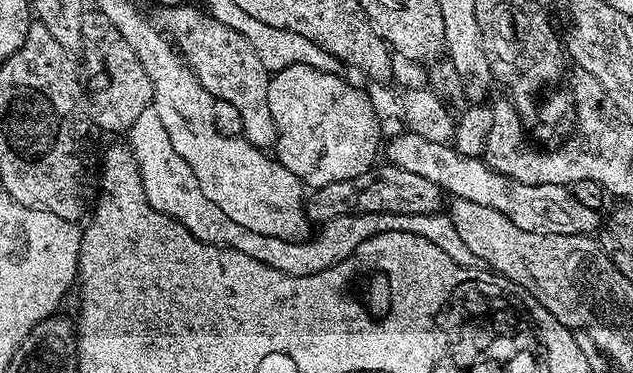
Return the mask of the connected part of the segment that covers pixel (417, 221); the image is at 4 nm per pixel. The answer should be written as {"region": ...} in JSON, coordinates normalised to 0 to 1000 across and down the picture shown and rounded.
{"region":[[[239,282],[215,314],[202,354],[202,391],[212,416],[212,437],[218,445],[221,485],[227,496],[227,528],[234,528],[234,550],[265,582],[272,582],[291,614],[324,651],[338,651],[344,662],[365,662],[368,673],[385,678],[430,721],[442,721],[450,737],[491,737],[506,732],[520,716],[529,716],[543,700],[575,646],[594,635],[600,625],[630,619],[651,625],[682,646],[689,668],[701,668],[714,700],[735,716],[757,713],[755,681],[744,668],[720,625],[720,603],[714,603],[709,574],[689,576],[539,576],[518,592],[509,619],[491,627],[476,646],[449,646],[442,635],[417,635],[411,625],[398,625],[398,614],[385,614],[385,603],[373,603],[329,528],[322,528],[316,493],[310,485],[310,464],[297,453],[297,432],[272,399],[272,378],[265,367],[265,346],[253,327],[253,311]]]}

